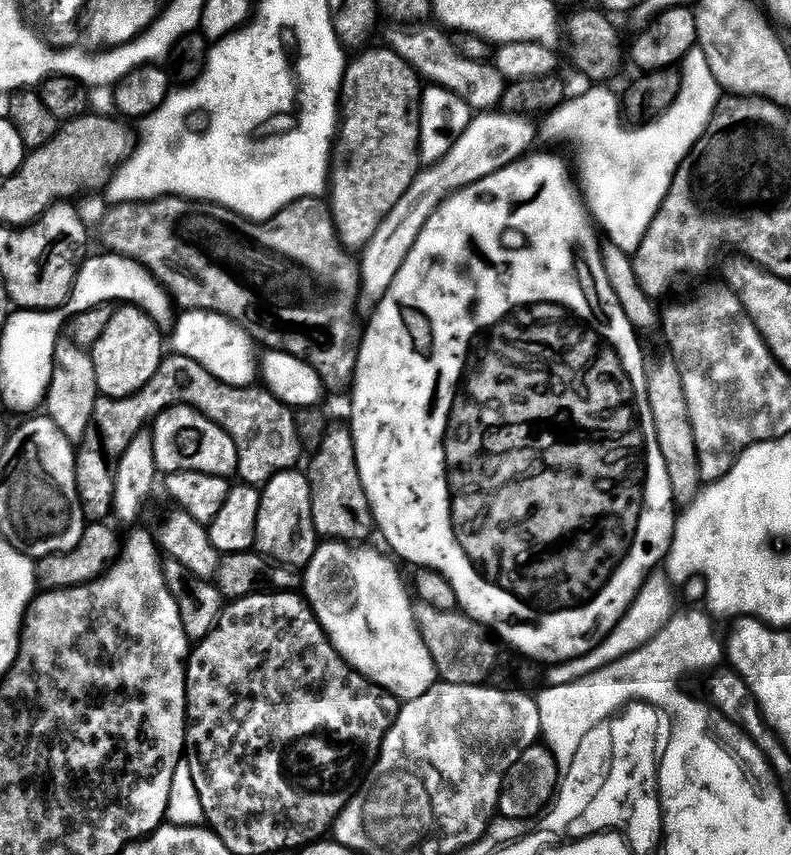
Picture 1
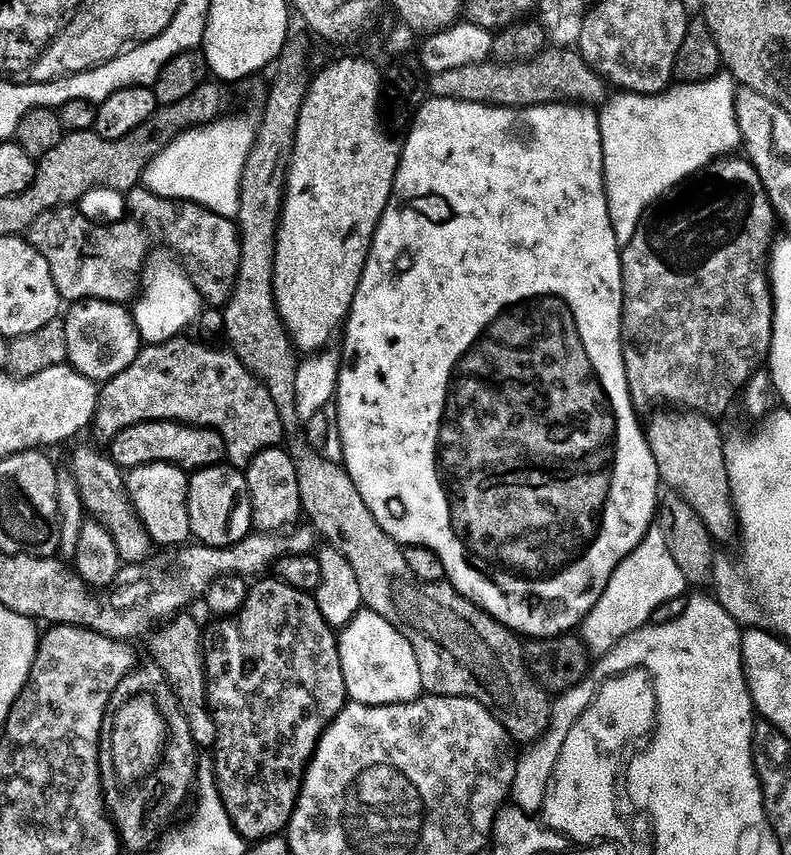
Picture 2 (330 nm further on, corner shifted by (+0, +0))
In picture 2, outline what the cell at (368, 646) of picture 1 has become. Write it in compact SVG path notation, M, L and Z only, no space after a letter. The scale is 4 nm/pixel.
M364 610L344 635L339 637L340 657L348 694L355 703L375 708L387 704L413 704L425 695L426 677L420 656L396 625L374 611Z

